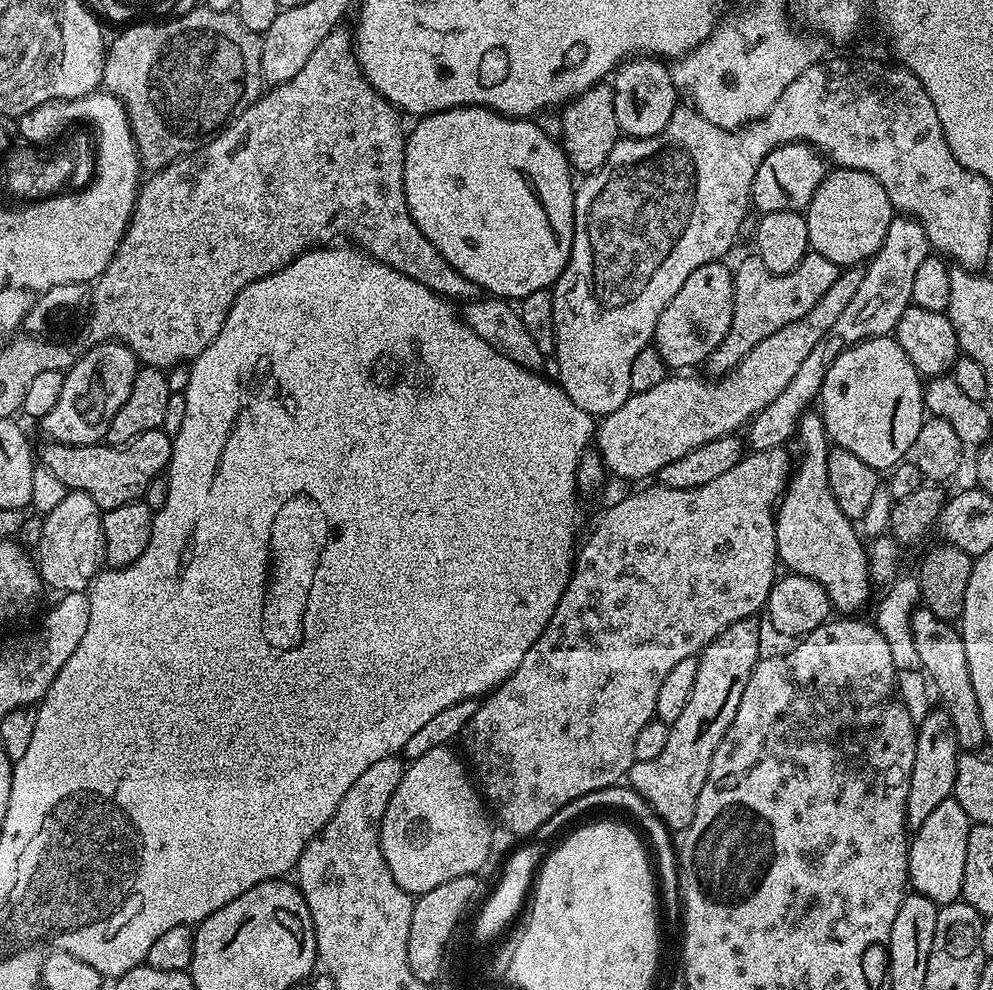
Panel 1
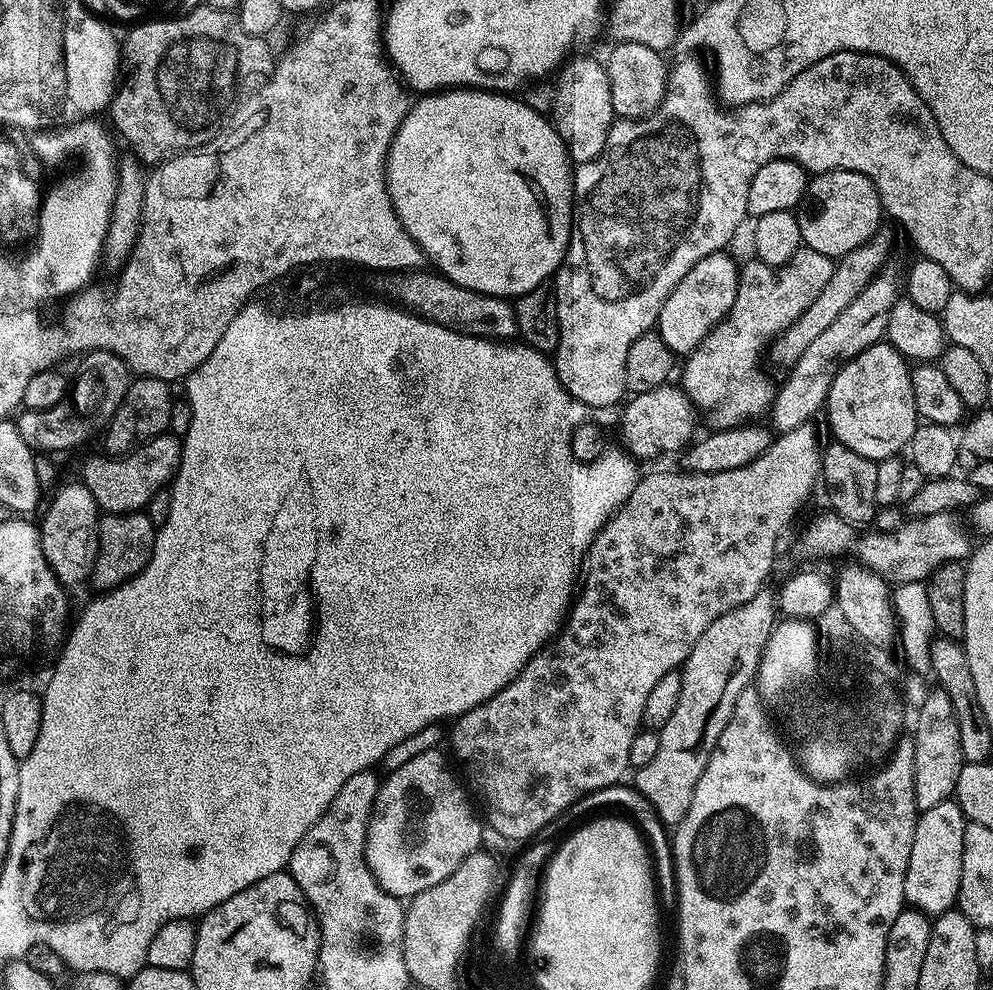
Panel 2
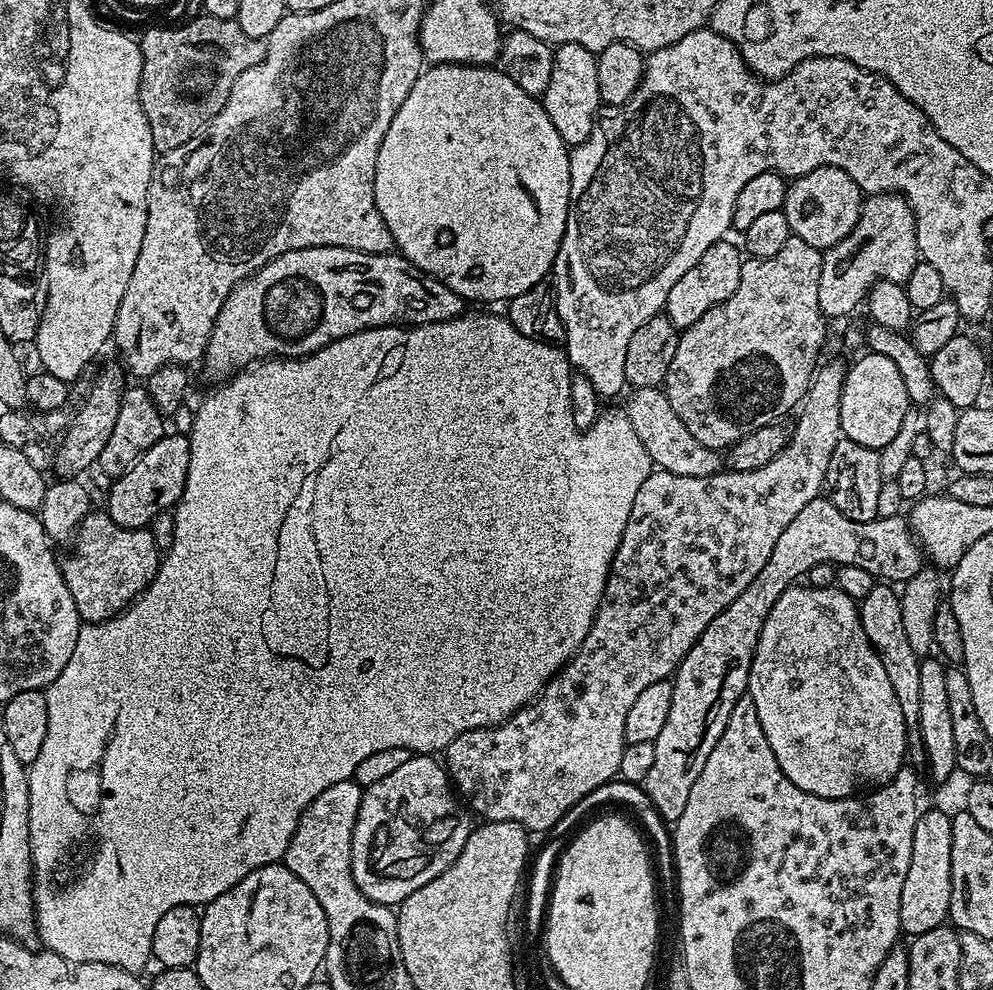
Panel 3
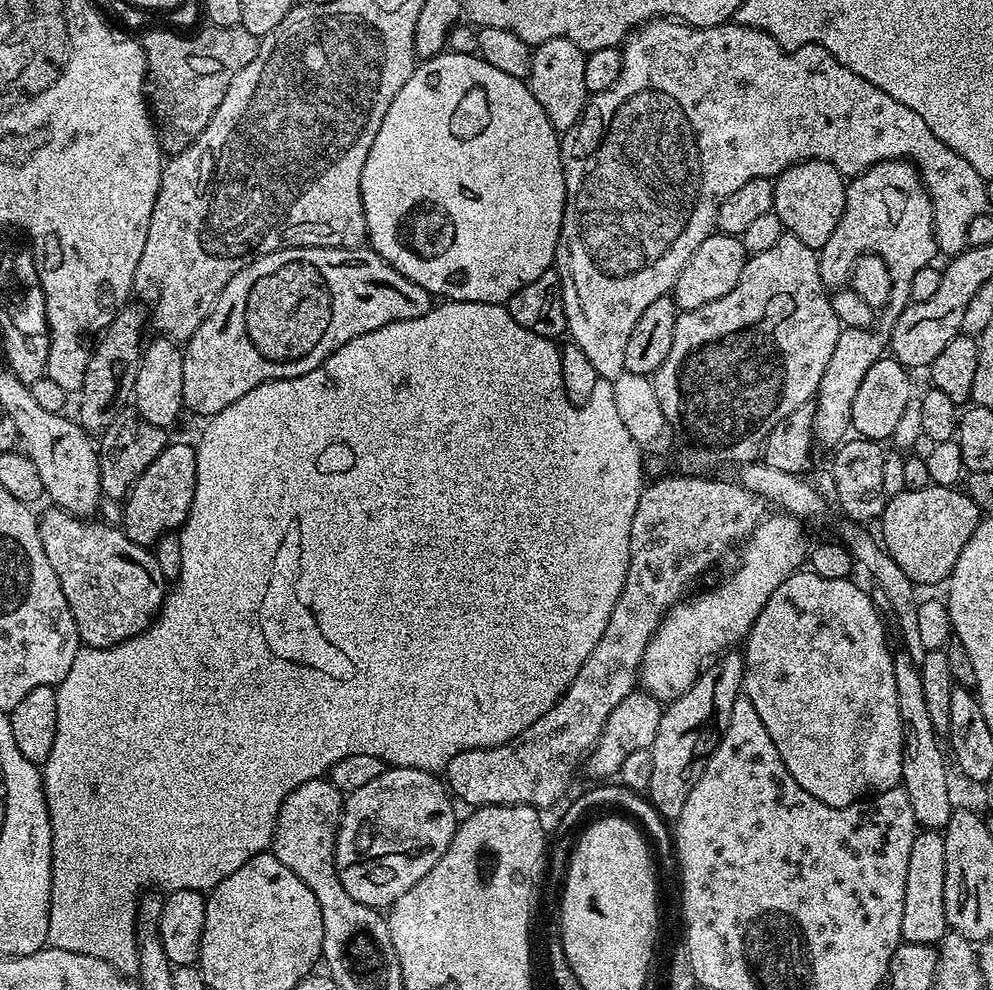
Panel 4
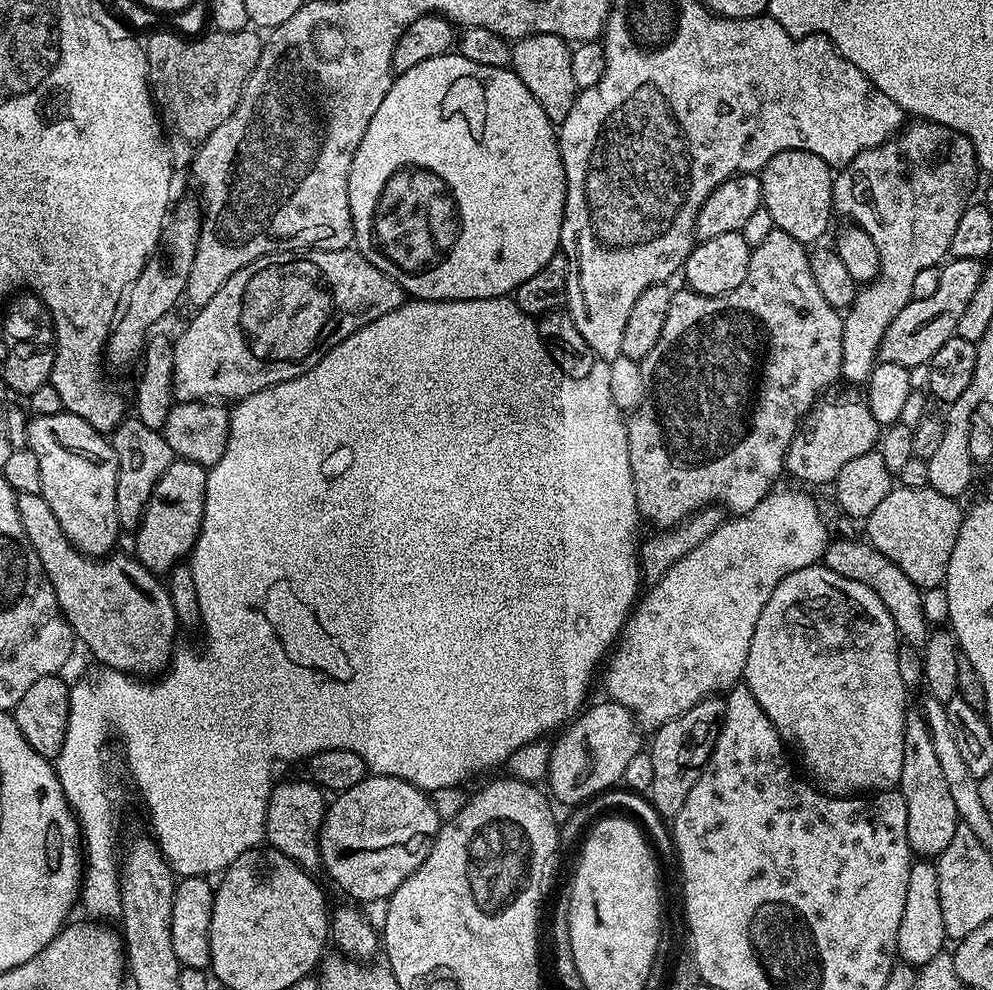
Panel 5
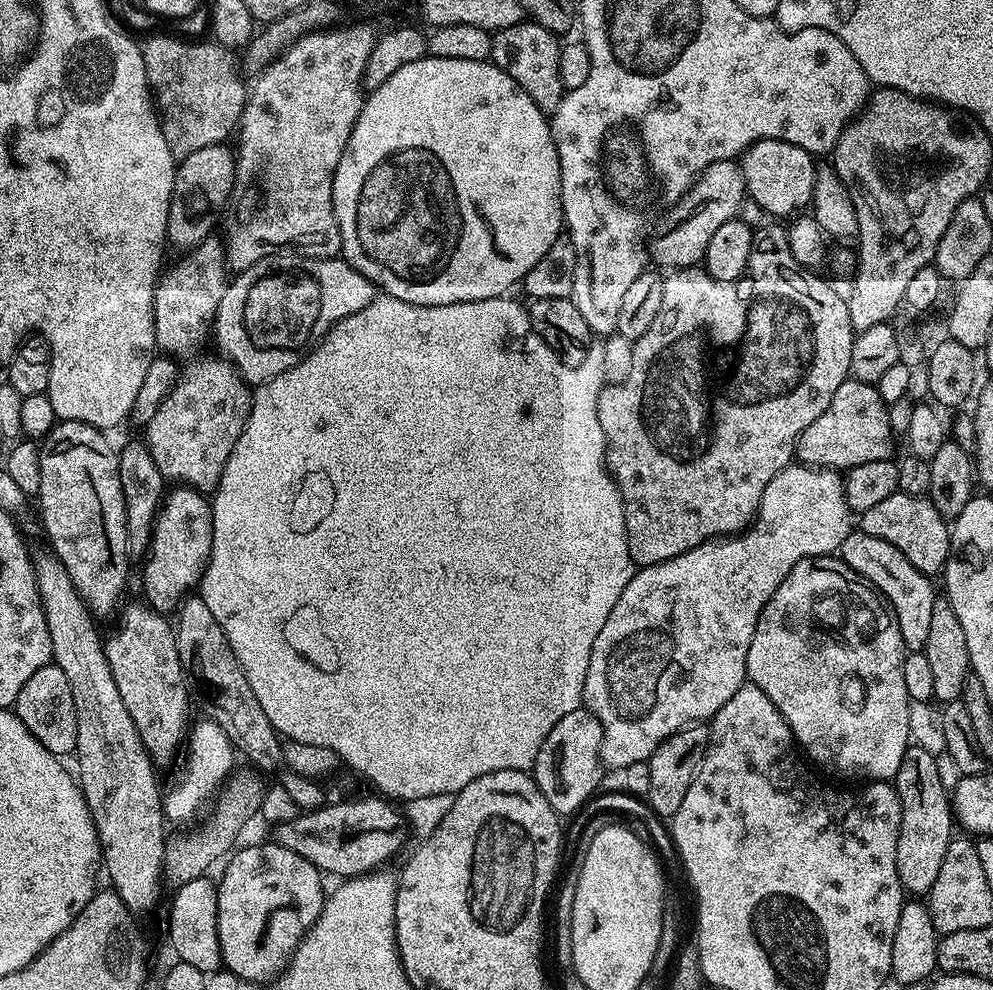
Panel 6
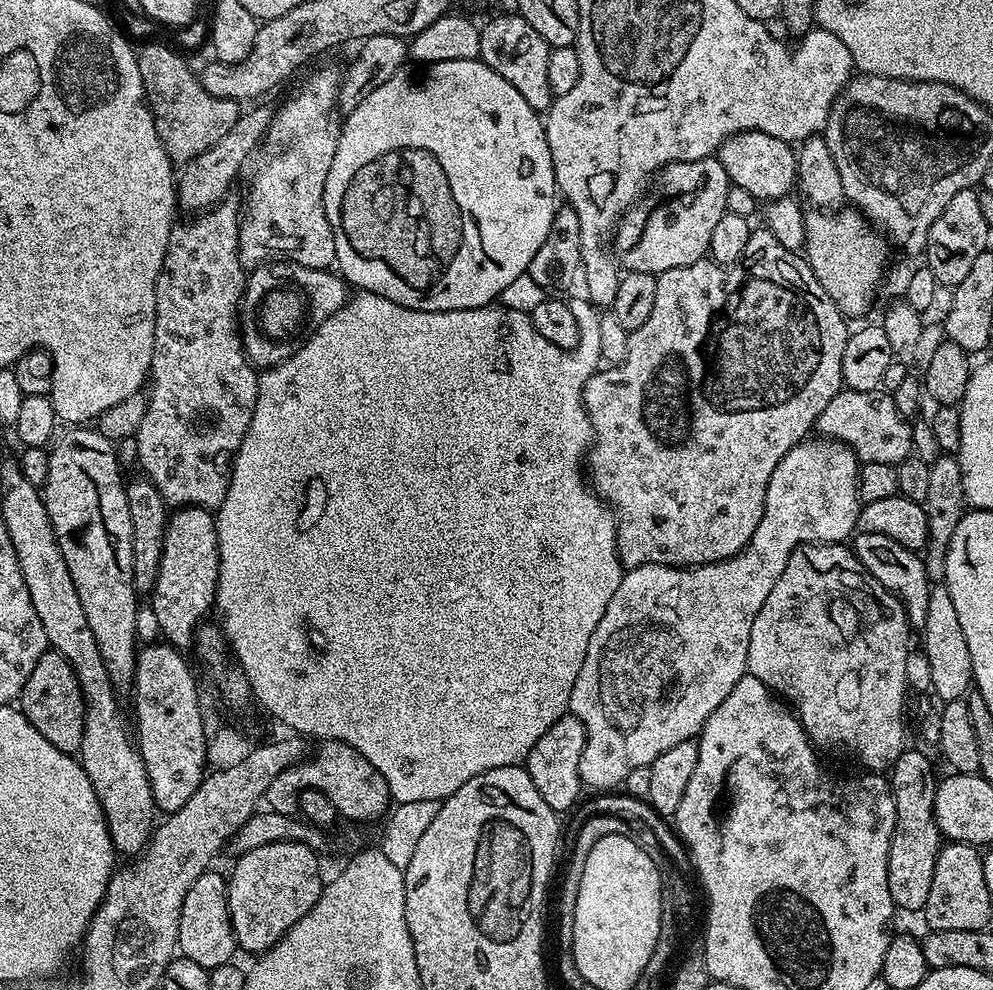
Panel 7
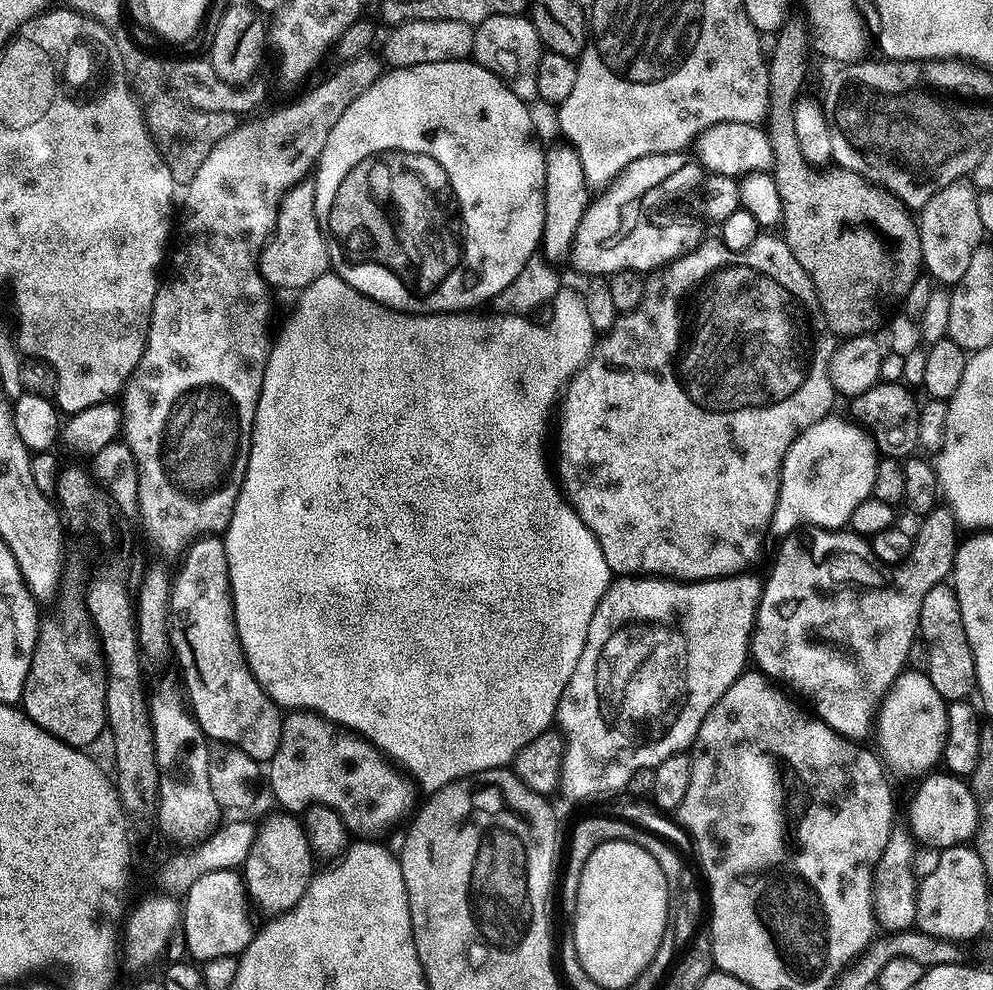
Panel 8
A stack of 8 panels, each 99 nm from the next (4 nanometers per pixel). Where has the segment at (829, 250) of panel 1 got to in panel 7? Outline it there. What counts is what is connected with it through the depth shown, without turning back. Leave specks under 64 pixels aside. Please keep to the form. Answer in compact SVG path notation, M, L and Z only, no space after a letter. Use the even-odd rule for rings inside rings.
M740 132L737 136L730 136L721 144L718 158L729 181L737 188L750 190L750 194L754 194L757 201L776 200L780 196L789 195L797 187L798 173L793 145L770 134Z

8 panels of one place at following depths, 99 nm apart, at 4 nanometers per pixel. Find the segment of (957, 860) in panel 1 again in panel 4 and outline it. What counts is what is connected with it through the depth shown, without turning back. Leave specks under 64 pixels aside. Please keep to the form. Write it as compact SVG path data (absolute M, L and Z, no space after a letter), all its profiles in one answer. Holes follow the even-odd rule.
M920 830L910 846L910 863L906 866L906 898L902 902L900 935L905 944L939 945L949 931L946 918L946 842L943 831Z

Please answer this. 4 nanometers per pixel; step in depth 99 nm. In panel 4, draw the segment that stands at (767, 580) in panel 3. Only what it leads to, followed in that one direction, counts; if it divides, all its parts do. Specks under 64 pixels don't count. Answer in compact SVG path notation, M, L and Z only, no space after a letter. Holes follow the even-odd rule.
M729 650L719 658L712 661L701 672L699 678L677 700L671 701L664 708L662 718L658 722L658 734L654 734L652 743L652 757L654 758L654 771L650 777L650 786L646 796L653 808L665 821L675 822L682 814L686 806L686 798L690 798L690 790L694 790L694 782L702 774L702 770L708 765L708 757L718 746L720 735L724 733L724 727L730 722L730 709L734 702L742 695L744 682L744 658L739 651Z

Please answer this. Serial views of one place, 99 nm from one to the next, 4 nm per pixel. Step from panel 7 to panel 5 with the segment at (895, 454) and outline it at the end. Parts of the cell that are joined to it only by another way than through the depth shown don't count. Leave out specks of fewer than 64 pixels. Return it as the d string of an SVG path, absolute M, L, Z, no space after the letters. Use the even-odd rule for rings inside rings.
M860 390L848 391L852 392L838 393L836 400L825 399L815 409L811 417L812 425L804 422L796 429L784 459L787 475L792 475L796 480L805 480L808 484L831 485L846 462L877 447L882 425L876 421L874 414L870 414L867 395Z

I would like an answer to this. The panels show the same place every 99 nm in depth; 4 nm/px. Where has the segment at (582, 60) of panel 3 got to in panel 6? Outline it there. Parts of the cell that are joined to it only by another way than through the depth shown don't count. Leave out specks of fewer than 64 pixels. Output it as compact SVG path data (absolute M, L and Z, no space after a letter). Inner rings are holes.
M521 22L499 29L492 38L491 63L501 68L518 87L536 103L538 110L551 118L555 116L566 91L562 74L558 74L558 58L562 47L557 33L546 30L535 22Z

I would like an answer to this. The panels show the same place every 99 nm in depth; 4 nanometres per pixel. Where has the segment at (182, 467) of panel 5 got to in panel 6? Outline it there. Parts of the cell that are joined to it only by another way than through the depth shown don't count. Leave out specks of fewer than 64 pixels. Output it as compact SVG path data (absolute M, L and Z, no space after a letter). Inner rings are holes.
M176 486L165 495L152 527L152 546L143 561L144 596L155 612L171 613L204 577L212 549L212 505L203 491ZM205 496L205 497L204 497Z

